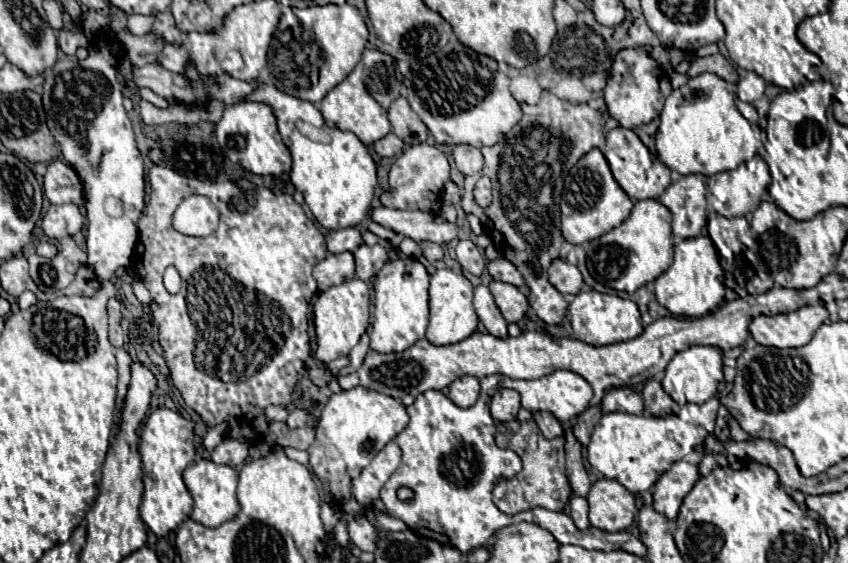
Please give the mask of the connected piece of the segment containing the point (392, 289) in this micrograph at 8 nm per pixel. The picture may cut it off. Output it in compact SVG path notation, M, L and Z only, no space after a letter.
M399 258L395 262L387 262L379 270L375 282L375 320L371 332L371 348L375 352L403 352L417 340L425 338L425 328L429 322L427 288L429 274L415 258Z

